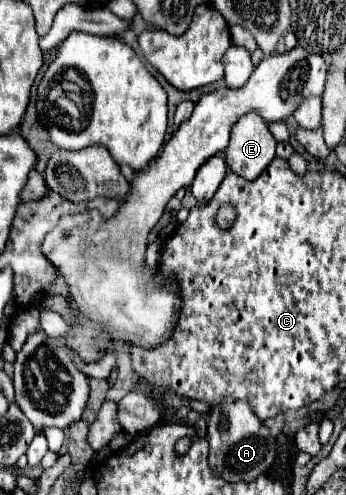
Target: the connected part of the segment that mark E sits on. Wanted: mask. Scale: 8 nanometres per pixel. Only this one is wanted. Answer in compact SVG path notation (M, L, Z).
M249 112L233 126L231 142L225 148L225 160L237 176L253 180L275 158L275 148L277 140L269 132L269 124L257 112Z

